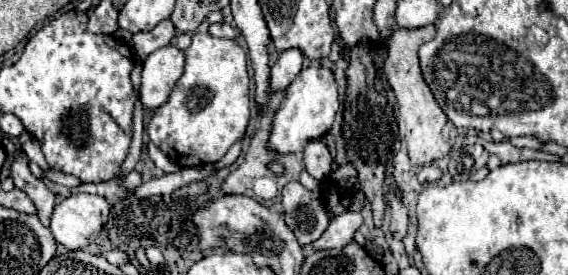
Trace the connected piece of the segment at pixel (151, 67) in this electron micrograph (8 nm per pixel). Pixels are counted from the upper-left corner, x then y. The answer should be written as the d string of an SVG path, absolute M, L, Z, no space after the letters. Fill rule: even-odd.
M169 44L153 54L143 62L143 78L141 78L141 102L147 110L159 108L167 98L171 88L183 74L185 66L185 52L177 46Z

